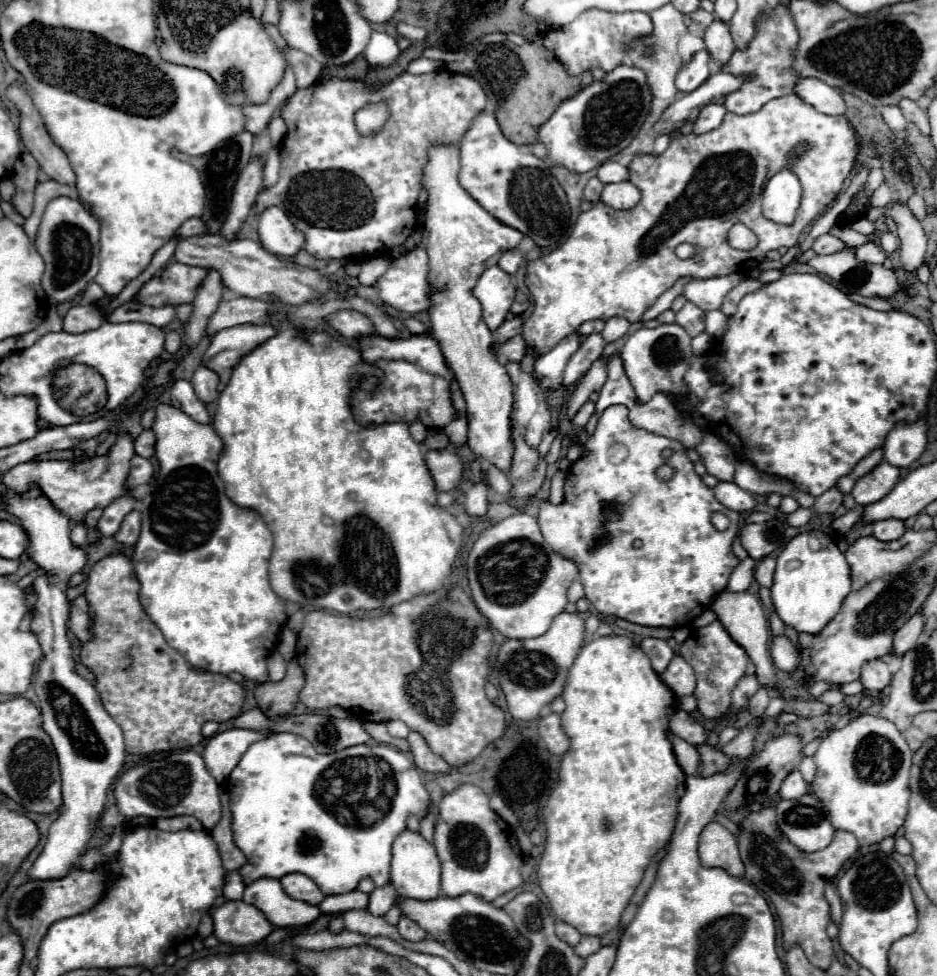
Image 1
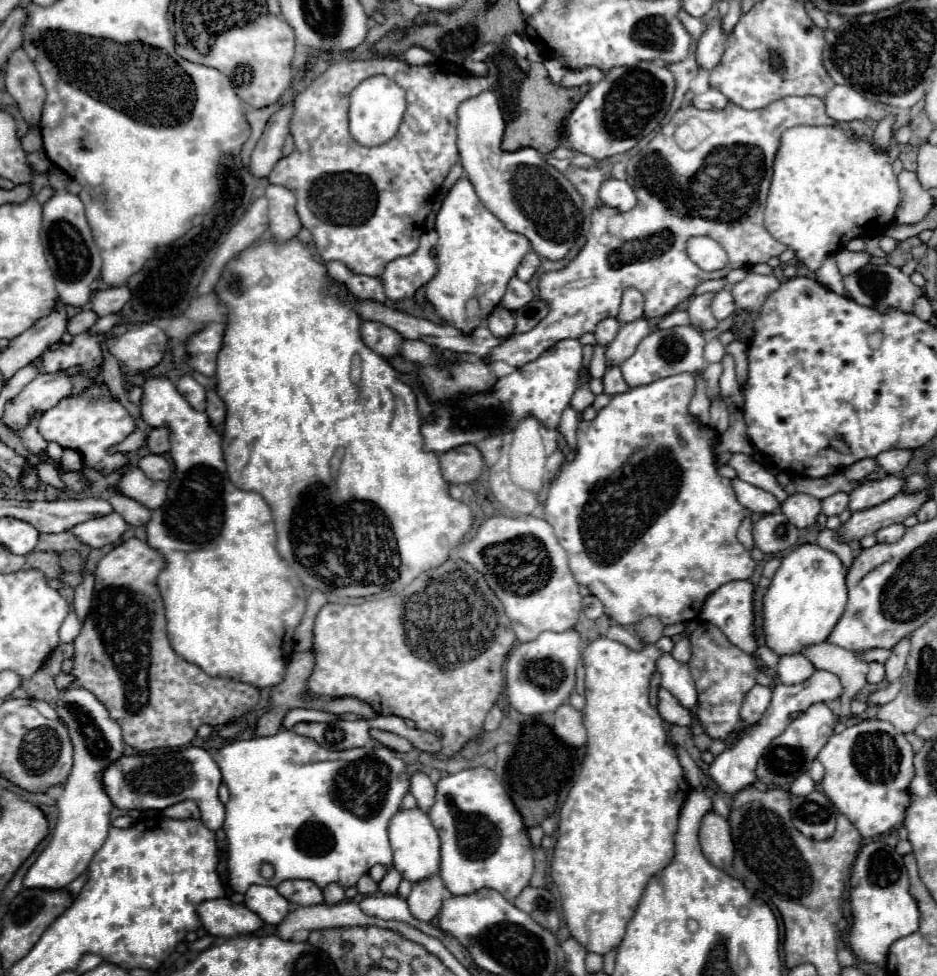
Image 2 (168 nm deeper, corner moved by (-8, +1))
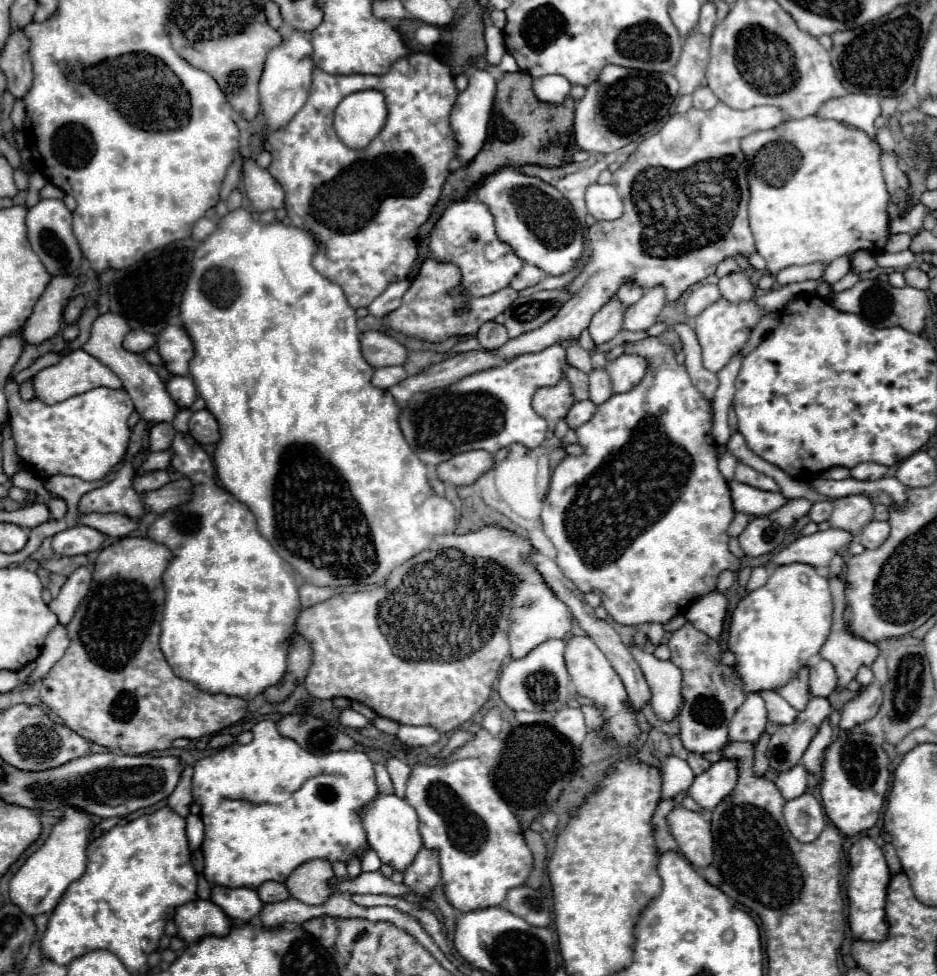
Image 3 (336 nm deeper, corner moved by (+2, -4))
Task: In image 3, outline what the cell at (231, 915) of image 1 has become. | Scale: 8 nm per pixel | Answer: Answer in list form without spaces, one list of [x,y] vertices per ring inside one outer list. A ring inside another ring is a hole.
[[[193,900],[175,910],[179,938],[185,942],[201,940],[203,936],[227,936],[233,924],[227,914],[211,900]]]

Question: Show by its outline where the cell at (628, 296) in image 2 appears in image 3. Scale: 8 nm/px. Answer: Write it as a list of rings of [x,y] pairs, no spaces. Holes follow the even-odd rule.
[[[623,284],[623,286],[619,288],[619,292],[617,292],[617,298],[621,300],[621,304],[623,304],[625,308],[629,308],[631,304],[635,304],[641,296],[643,296],[643,290],[637,288],[637,286],[633,286],[633,284]]]

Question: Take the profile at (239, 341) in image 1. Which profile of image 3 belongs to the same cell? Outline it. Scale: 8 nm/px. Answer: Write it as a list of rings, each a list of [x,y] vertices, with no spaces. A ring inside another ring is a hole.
[[[167,326],[159,334],[159,354],[165,360],[165,368],[175,376],[189,374],[191,356],[195,356],[191,336],[183,326]]]

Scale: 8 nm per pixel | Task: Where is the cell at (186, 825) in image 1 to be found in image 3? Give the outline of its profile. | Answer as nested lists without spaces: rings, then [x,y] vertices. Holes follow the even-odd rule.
[[[187,766],[187,768],[183,770],[181,782],[177,784],[175,792],[173,792],[173,794],[169,796],[169,800],[167,800],[167,806],[169,806],[173,812],[177,812],[179,816],[183,816],[183,818],[189,816],[189,806],[191,806],[191,802],[193,802],[193,796],[191,796],[191,772],[193,772],[191,766]]]

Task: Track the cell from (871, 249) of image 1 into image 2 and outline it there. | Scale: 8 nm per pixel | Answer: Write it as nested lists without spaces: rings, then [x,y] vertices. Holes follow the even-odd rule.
[[[841,249],[835,253],[835,261],[841,275],[851,275],[869,263],[869,253],[851,253],[847,249]]]

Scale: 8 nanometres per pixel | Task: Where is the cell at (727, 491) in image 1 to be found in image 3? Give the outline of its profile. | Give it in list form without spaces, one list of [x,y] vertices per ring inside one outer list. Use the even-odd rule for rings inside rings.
[[[737,480],[729,482],[731,498],[735,496],[735,512],[751,514],[751,516],[769,516],[773,510],[781,508],[787,500],[779,492],[765,492],[741,484]]]

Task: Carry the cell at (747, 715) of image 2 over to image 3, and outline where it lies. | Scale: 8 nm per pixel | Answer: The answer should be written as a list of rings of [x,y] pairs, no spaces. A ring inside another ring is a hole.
[[[751,692],[747,700],[737,708],[729,724],[729,740],[757,742],[767,726],[767,708],[757,692]]]

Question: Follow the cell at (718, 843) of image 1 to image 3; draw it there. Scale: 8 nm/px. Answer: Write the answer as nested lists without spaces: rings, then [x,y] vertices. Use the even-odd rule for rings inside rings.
[[[677,806],[667,816],[667,822],[683,856],[695,868],[707,868],[707,864],[711,864],[713,860],[713,836],[709,816]]]

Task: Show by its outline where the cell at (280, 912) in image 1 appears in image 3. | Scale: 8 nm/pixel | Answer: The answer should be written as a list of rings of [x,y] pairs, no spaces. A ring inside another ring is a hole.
[[[213,888],[211,900],[233,920],[249,922],[259,916],[263,902],[251,888]]]

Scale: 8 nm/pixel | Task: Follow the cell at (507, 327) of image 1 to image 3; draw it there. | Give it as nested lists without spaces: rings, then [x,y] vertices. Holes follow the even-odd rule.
[[[543,290],[531,296],[519,296],[505,310],[505,328],[509,332],[509,338],[517,338],[545,324],[557,314],[567,298],[569,294],[565,290]]]

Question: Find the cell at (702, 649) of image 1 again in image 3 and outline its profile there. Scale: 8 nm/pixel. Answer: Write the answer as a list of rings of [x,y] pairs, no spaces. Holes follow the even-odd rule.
[[[685,624],[673,632],[669,640],[671,662],[683,672],[683,706],[679,712],[679,736],[687,750],[707,754],[727,744],[727,726],[735,710],[747,698],[743,682],[733,666],[721,664],[721,646],[717,640],[699,632],[693,624]]]

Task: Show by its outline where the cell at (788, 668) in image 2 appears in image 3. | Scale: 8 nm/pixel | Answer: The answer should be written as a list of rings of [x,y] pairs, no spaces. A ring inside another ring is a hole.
[[[803,666],[787,684],[775,688],[779,696],[783,696],[795,710],[803,710],[811,698],[809,694],[809,668]]]

